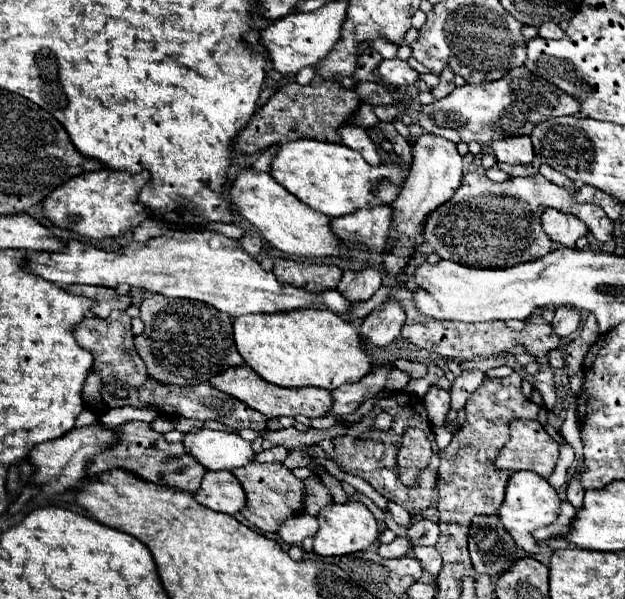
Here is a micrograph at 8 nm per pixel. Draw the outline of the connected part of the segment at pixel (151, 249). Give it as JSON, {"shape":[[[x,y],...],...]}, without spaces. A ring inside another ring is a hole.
{"shape":[[[168,229],[164,235],[148,239],[144,243],[130,241],[118,251],[104,251],[90,243],[70,241],[64,251],[40,251],[26,255],[26,271],[54,285],[100,285],[116,289],[126,283],[130,287],[160,293],[164,297],[196,299],[230,317],[250,315],[250,313],[274,313],[284,309],[312,307],[314,303],[324,303],[334,313],[348,313],[352,307],[338,291],[330,293],[308,293],[292,285],[282,285],[276,281],[274,273],[266,273],[256,259],[240,249],[240,243],[228,239],[214,231],[178,231]]]}

